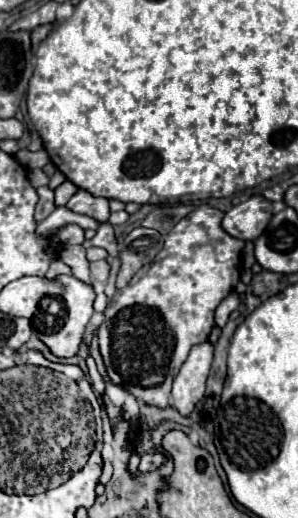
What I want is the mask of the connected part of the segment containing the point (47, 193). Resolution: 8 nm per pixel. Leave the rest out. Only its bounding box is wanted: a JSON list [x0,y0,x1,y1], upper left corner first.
[35,186,55,222]

